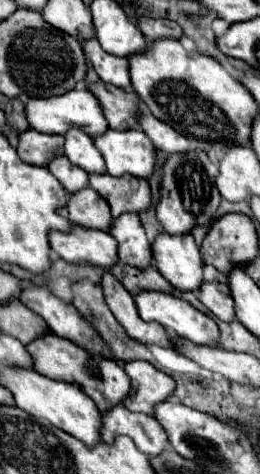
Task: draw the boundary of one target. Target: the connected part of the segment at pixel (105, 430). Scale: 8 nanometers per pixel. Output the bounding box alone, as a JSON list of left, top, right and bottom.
[100,406,168,456]

